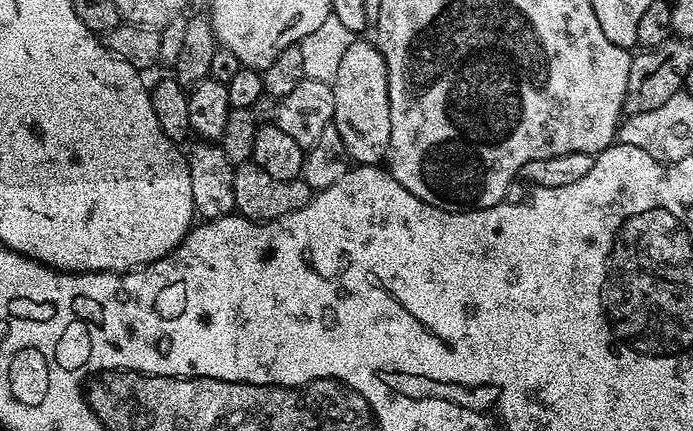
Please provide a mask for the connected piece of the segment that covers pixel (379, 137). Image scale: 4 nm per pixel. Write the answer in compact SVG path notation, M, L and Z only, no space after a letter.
M364 38L353 39L350 50L346 50L346 55L342 57L342 62L338 66L338 74L333 78L331 85L334 90L334 123L338 134L342 134L342 146L346 146L349 161L356 164L380 164L387 157L390 146L390 94L388 93L388 79L386 78L386 62L375 43L368 41L367 44Z

